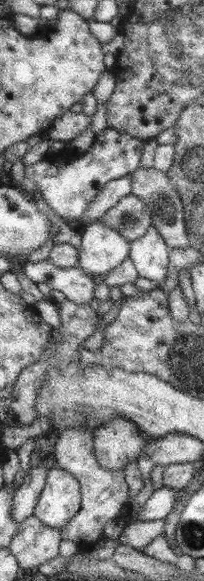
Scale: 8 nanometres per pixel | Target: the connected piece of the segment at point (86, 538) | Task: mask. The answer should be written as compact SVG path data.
M66 427L58 430L55 444L57 467L68 470L81 484L83 507L61 532L63 540L73 540L78 546L87 551L105 536L106 525L119 516L128 515L129 496L126 477L123 472L107 470L99 463L95 453L95 436L88 427Z

